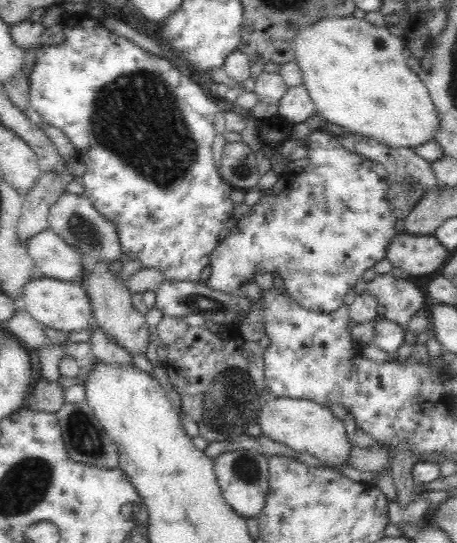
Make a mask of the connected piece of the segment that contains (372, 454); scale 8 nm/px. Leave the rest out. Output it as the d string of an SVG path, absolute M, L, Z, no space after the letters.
M374 442L370 448L360 447L356 444L351 448L346 463L361 473L382 471L390 468L390 452Z

